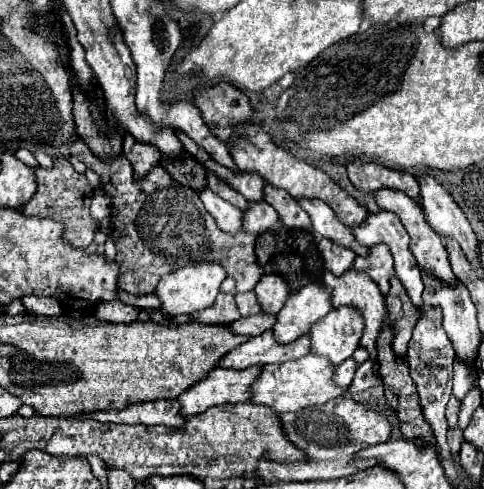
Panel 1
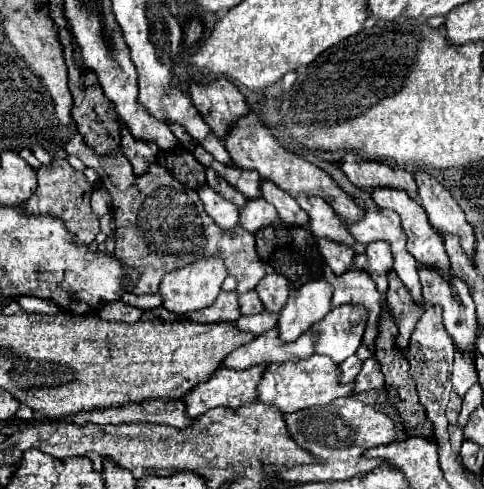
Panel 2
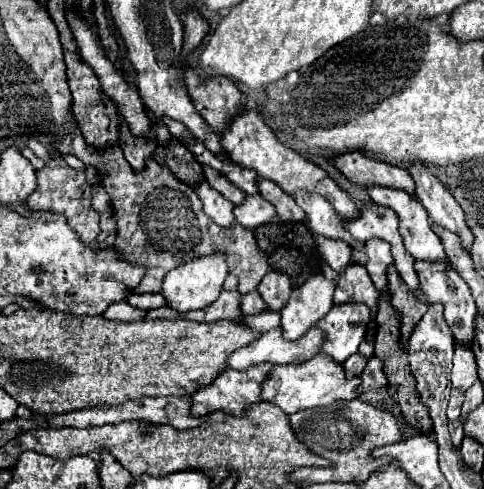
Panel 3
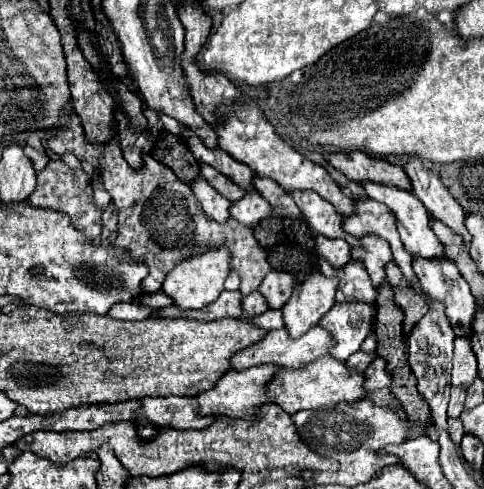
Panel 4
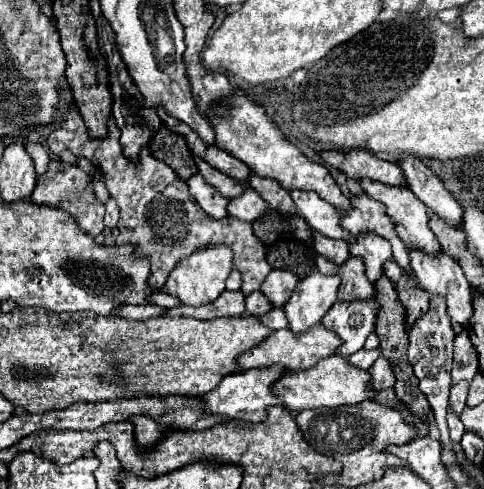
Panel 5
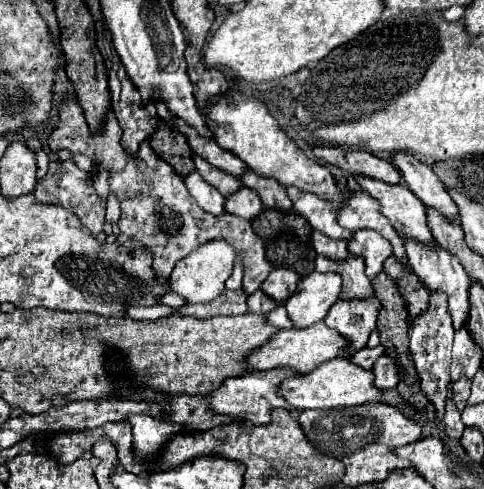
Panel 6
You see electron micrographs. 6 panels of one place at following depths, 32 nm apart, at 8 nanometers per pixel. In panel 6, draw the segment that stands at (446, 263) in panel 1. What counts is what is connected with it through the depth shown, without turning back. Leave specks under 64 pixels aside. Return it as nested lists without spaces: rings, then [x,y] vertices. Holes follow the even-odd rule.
[[[356,176],[356,180],[364,192],[380,202],[382,214],[392,222],[402,238],[412,238],[428,248],[436,246],[436,240],[426,224],[424,204],[420,204],[420,200],[416,200],[416,196],[412,196],[404,184],[390,186],[366,176]]]

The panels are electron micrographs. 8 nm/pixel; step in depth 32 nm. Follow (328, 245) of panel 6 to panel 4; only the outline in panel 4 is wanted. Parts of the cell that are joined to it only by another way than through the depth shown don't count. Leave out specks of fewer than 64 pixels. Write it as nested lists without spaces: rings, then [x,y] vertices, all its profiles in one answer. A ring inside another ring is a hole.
[[[324,236],[316,238],[316,250],[324,256],[332,268],[342,270],[350,262],[350,246],[344,240],[330,240]]]

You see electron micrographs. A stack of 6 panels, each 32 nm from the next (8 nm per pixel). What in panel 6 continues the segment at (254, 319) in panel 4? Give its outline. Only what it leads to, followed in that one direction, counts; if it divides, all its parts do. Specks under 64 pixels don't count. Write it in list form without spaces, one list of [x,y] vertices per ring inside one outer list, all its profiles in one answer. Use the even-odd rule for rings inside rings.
[[[278,306],[278,308],[272,310],[272,312],[268,312],[268,314],[266,314],[266,322],[272,324],[274,328],[292,328],[292,324],[290,324],[290,320],[288,320],[288,314],[284,312],[282,306]]]

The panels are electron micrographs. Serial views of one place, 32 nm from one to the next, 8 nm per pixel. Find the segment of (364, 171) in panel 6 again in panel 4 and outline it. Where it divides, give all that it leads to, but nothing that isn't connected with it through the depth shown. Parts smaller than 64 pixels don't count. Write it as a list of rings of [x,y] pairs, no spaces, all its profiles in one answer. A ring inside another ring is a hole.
[[[366,152],[328,154],[326,160],[352,182],[358,182],[358,184],[376,182],[376,184],[384,184],[384,186],[412,190],[412,182],[408,178],[408,174],[404,172],[404,168],[378,160],[378,158],[372,158]]]

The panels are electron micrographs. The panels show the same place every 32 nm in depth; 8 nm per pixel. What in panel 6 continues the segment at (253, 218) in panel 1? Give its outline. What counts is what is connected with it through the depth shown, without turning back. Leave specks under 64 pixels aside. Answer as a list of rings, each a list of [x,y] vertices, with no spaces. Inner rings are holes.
[[[242,186],[242,190],[236,192],[236,196],[226,198],[226,212],[240,216],[244,220],[256,218],[262,210],[264,210],[264,202],[252,188]]]

